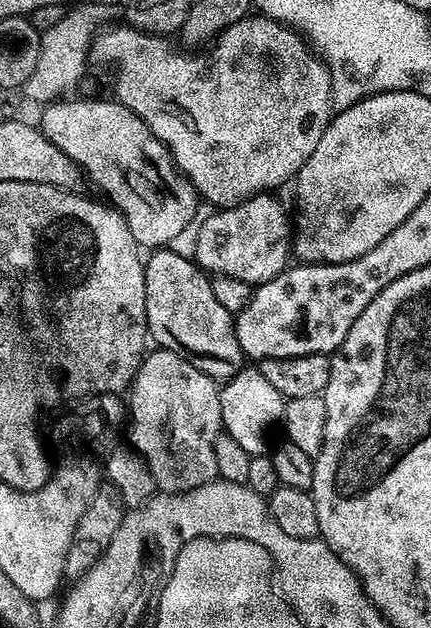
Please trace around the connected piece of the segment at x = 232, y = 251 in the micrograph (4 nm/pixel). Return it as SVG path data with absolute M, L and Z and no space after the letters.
M272 192L255 194L237 206L226 206L215 211L201 226L198 233L198 246L195 261L201 270L213 275L225 274L235 276L238 280L246 280L253 284L274 280L290 265L290 255L294 250L294 226L290 221L290 210L276 199Z

